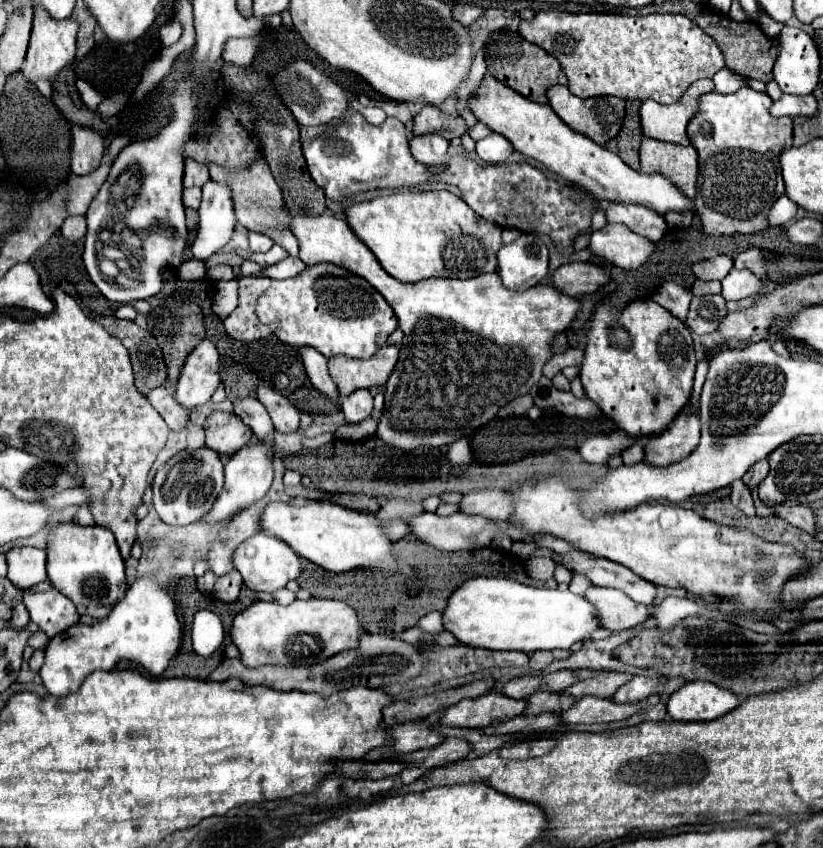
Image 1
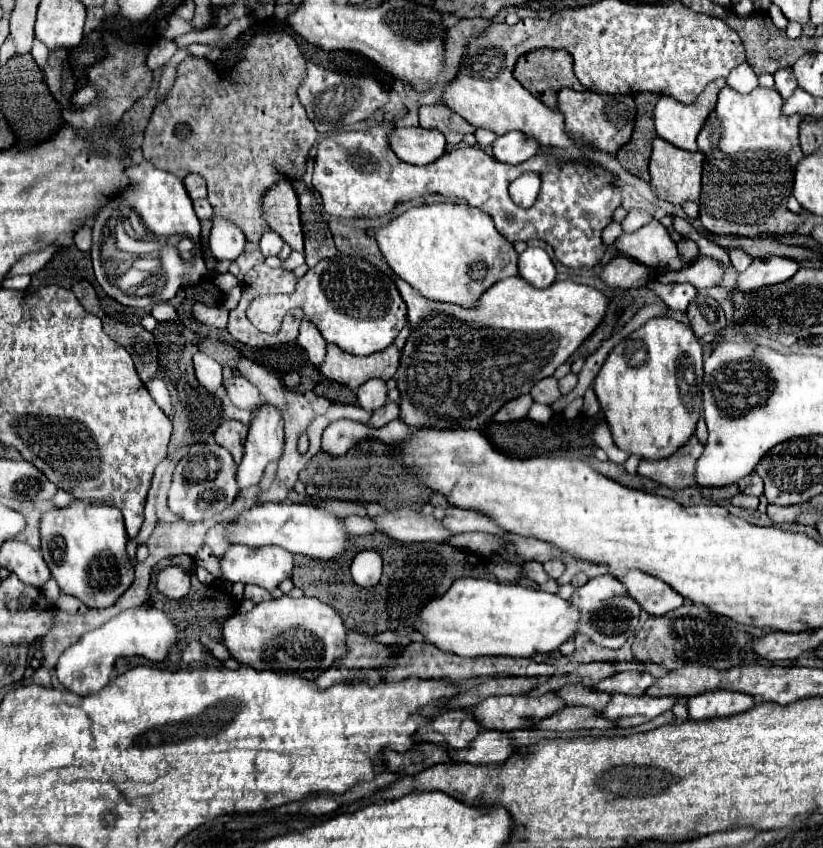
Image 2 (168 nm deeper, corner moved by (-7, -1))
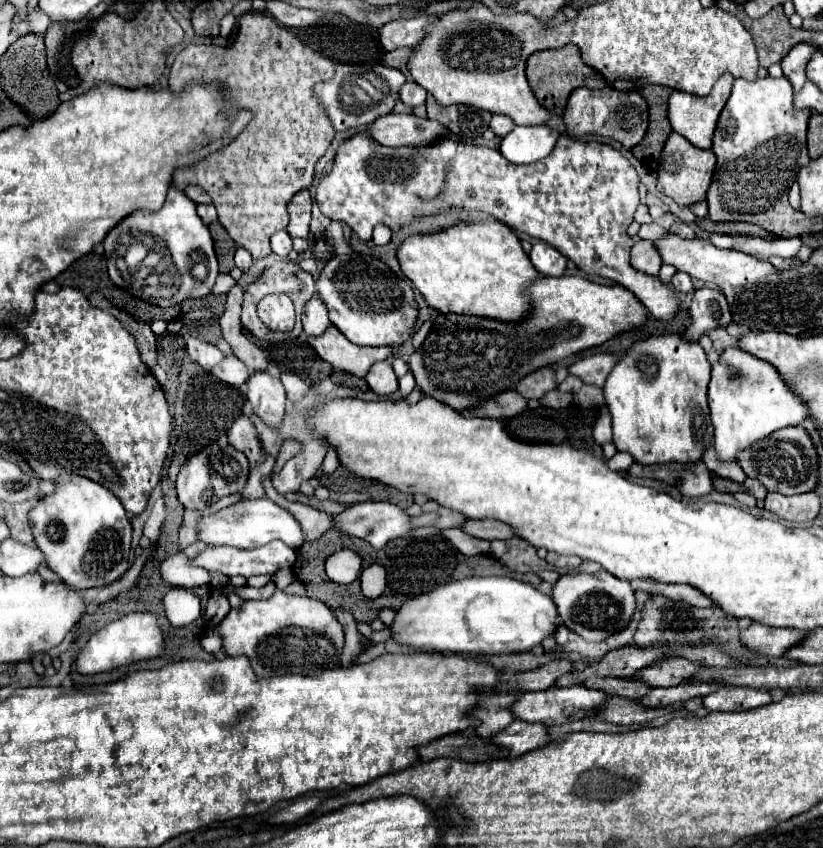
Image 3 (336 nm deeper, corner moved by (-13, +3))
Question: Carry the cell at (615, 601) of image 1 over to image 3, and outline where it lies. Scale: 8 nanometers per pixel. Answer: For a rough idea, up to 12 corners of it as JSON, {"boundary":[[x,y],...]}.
{"boundary":[[606,570],[560,576],[562,624],[590,642],[636,612],[628,580]]}

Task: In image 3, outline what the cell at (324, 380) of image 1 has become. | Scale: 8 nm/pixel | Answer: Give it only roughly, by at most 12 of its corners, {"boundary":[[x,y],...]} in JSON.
{"boundary":[[314,296],[304,308],[304,336],[322,336],[330,326],[324,302]]}

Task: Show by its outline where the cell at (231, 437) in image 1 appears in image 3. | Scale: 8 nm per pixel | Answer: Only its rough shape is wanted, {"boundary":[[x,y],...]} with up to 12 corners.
{"boundary":[[248,416],[228,430],[228,442],[246,454],[250,466],[264,462],[258,434]]}

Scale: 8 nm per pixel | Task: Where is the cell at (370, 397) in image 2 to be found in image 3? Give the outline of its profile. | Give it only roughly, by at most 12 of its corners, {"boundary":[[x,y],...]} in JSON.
{"boundary":[[376,362],[366,374],[370,390],[392,396],[398,378],[390,362]]}

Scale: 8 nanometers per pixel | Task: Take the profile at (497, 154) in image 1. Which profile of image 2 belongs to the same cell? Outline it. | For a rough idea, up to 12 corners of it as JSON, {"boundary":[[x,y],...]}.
{"boundary":[[522,132],[498,136],[494,158],[522,164],[540,150]]}

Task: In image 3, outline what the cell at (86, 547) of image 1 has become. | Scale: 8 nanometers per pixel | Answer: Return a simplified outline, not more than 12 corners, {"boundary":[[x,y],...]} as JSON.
{"boundary":[[58,478],[30,510],[48,568],[74,590],[130,568],[130,518],[102,484]]}

